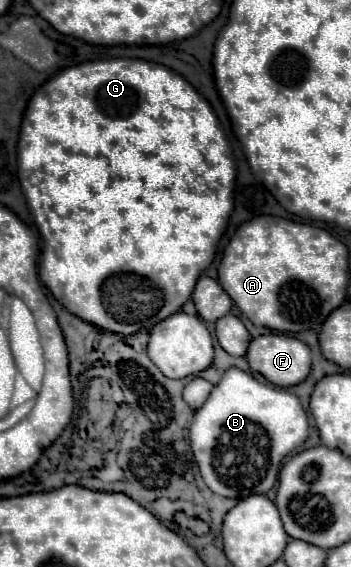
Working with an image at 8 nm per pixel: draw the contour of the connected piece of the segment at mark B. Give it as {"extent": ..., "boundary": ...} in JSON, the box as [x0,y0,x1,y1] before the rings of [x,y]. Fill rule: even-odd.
{"extent":[189,368,309,498],"boundary":[[[229,368],[189,426],[193,456],[205,484],[225,498],[267,494],[279,476],[283,458],[309,436],[307,414],[299,398],[277,386],[261,384],[251,374]]]}

